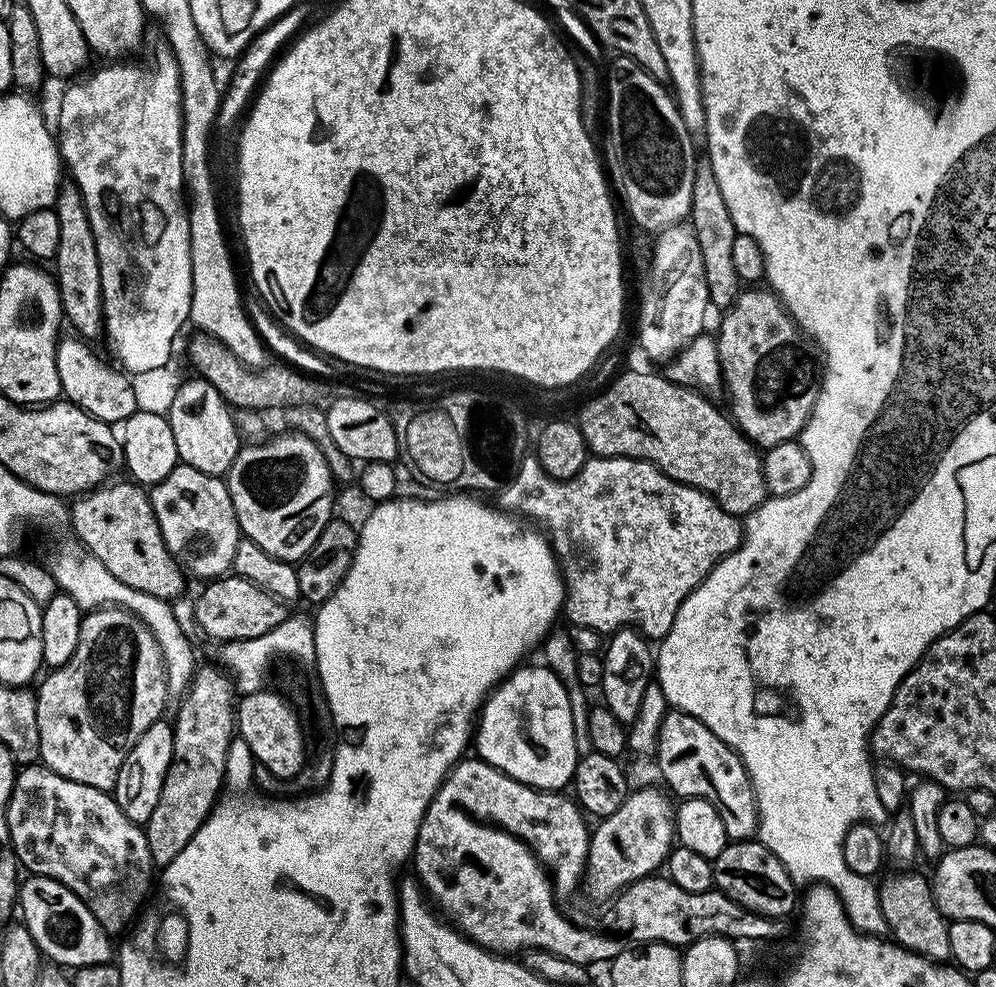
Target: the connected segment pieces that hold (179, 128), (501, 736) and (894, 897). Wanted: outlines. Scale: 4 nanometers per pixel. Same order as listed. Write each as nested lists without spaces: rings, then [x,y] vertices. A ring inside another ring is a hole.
[[[161,46],[153,54],[152,60],[145,64],[120,64],[124,62],[108,62],[105,68],[97,72],[89,71],[88,80],[77,79],[69,83],[64,97],[60,100],[60,132],[58,128],[58,147],[60,159],[72,171],[71,183],[82,194],[86,214],[90,218],[90,226],[94,230],[94,242],[98,246],[98,262],[102,270],[102,294],[104,295],[104,331],[112,343],[112,352],[117,356],[119,367],[135,374],[140,371],[153,370],[162,366],[167,360],[173,359],[172,343],[180,332],[183,324],[189,323],[192,276],[191,276],[191,234],[194,231],[188,221],[186,207],[186,189],[184,186],[184,99],[180,93],[180,67],[174,58],[172,49]]]
[[[520,666],[516,671],[509,672],[489,692],[474,728],[475,755],[485,760],[490,766],[497,768],[498,771],[505,772],[510,778],[529,784],[531,788],[543,788],[546,792],[567,789],[567,784],[569,787],[576,775],[578,759],[568,689],[549,667],[524,667]]]
[[[900,870],[897,876],[888,876],[879,885],[880,889],[880,905],[882,906],[882,916],[886,918],[886,926],[890,933],[891,939],[899,944],[901,948],[906,949],[908,952],[913,952],[919,956],[925,956],[928,960],[937,962],[951,961],[952,955],[950,954],[950,930],[949,919],[938,910],[938,906],[934,902],[932,894],[932,885],[929,877],[919,876],[914,870]]]

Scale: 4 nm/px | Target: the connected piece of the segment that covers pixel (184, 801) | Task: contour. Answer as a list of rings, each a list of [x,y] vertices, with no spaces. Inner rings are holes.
[[[208,664],[205,668],[204,665],[197,667],[187,692],[179,701],[180,709],[177,710],[176,720],[174,719],[172,724],[174,734],[172,761],[166,770],[166,778],[162,782],[162,794],[158,794],[158,806],[154,806],[154,814],[150,814],[144,828],[146,842],[150,846],[152,863],[160,870],[163,870],[170,862],[174,862],[174,858],[178,858],[178,854],[182,854],[186,842],[190,842],[190,838],[194,838],[198,826],[202,826],[202,822],[211,814],[212,807],[220,799],[224,788],[226,754],[230,742],[234,738],[238,696],[234,691],[233,677],[223,667],[213,664]]]

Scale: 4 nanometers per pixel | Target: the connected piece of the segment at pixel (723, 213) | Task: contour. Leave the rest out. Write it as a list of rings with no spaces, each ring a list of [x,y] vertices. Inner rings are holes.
[[[707,158],[701,159],[696,165],[690,227],[698,238],[698,250],[702,254],[702,270],[706,270],[706,286],[711,307],[727,310],[742,291],[740,275],[738,270],[734,270],[734,238],[738,233],[734,218],[730,218],[726,198],[722,198],[718,178],[714,178],[712,164]]]

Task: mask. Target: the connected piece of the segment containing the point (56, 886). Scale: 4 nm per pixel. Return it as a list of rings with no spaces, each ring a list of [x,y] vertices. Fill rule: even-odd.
[[[29,875],[21,881],[17,893],[24,927],[31,932],[41,953],[51,962],[70,970],[105,964],[114,954],[112,938],[97,920],[87,903],[78,898],[65,884],[49,876]],[[112,954],[112,957],[110,957]]]

